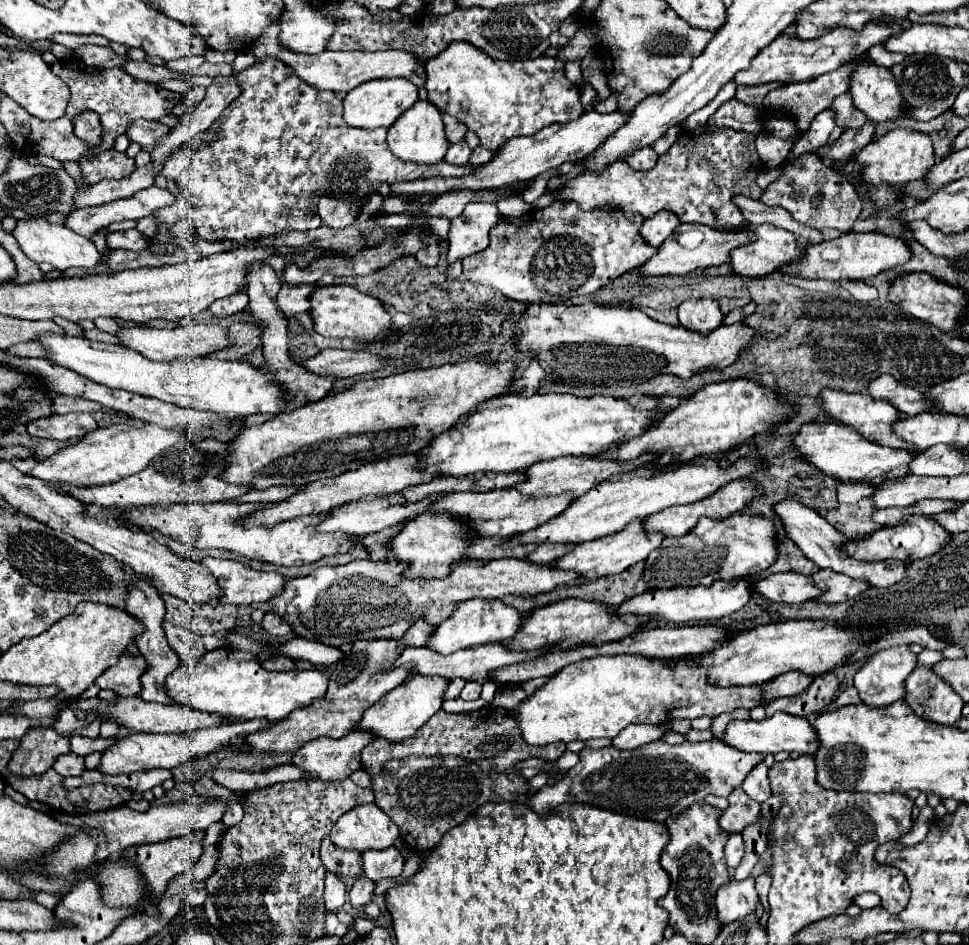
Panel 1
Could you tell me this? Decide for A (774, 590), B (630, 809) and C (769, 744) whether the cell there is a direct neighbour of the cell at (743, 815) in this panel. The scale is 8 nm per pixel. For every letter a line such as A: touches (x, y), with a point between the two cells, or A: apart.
A: apart
B: touches (733, 789)
C: apart

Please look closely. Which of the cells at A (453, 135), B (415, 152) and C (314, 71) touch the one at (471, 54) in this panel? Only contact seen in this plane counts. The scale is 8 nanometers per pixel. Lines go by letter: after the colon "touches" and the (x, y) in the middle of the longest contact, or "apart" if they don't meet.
A: touches (456, 118)
B: touches (435, 105)
C: touches (425, 73)

